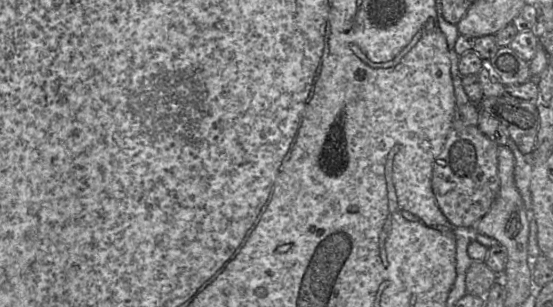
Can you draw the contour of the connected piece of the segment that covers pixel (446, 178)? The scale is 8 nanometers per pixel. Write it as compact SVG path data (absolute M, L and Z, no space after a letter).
M477 126L451 128L443 149L433 162L431 189L440 211L454 227L473 227L490 210L499 190L497 157L498 145Z

